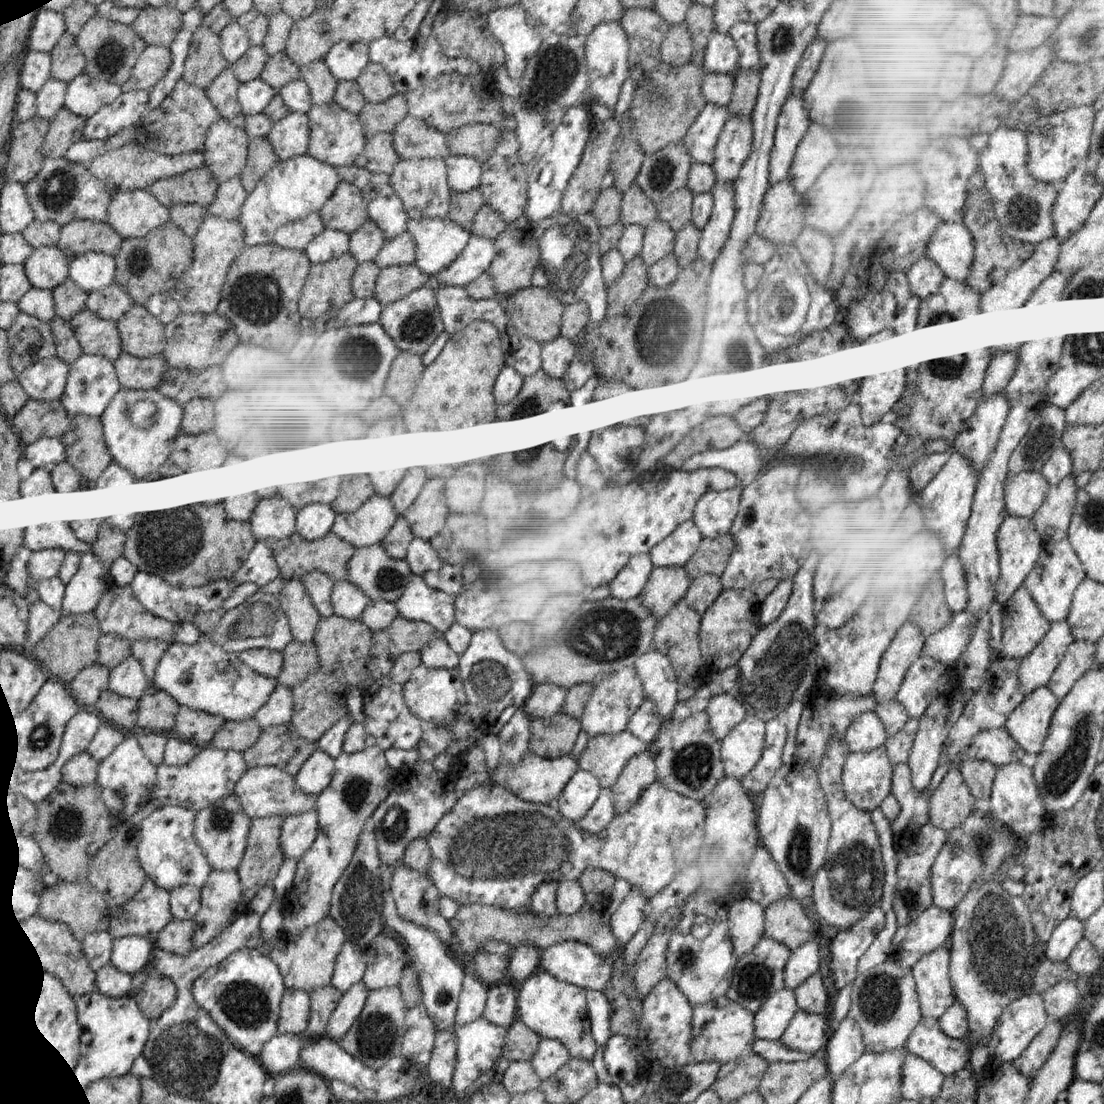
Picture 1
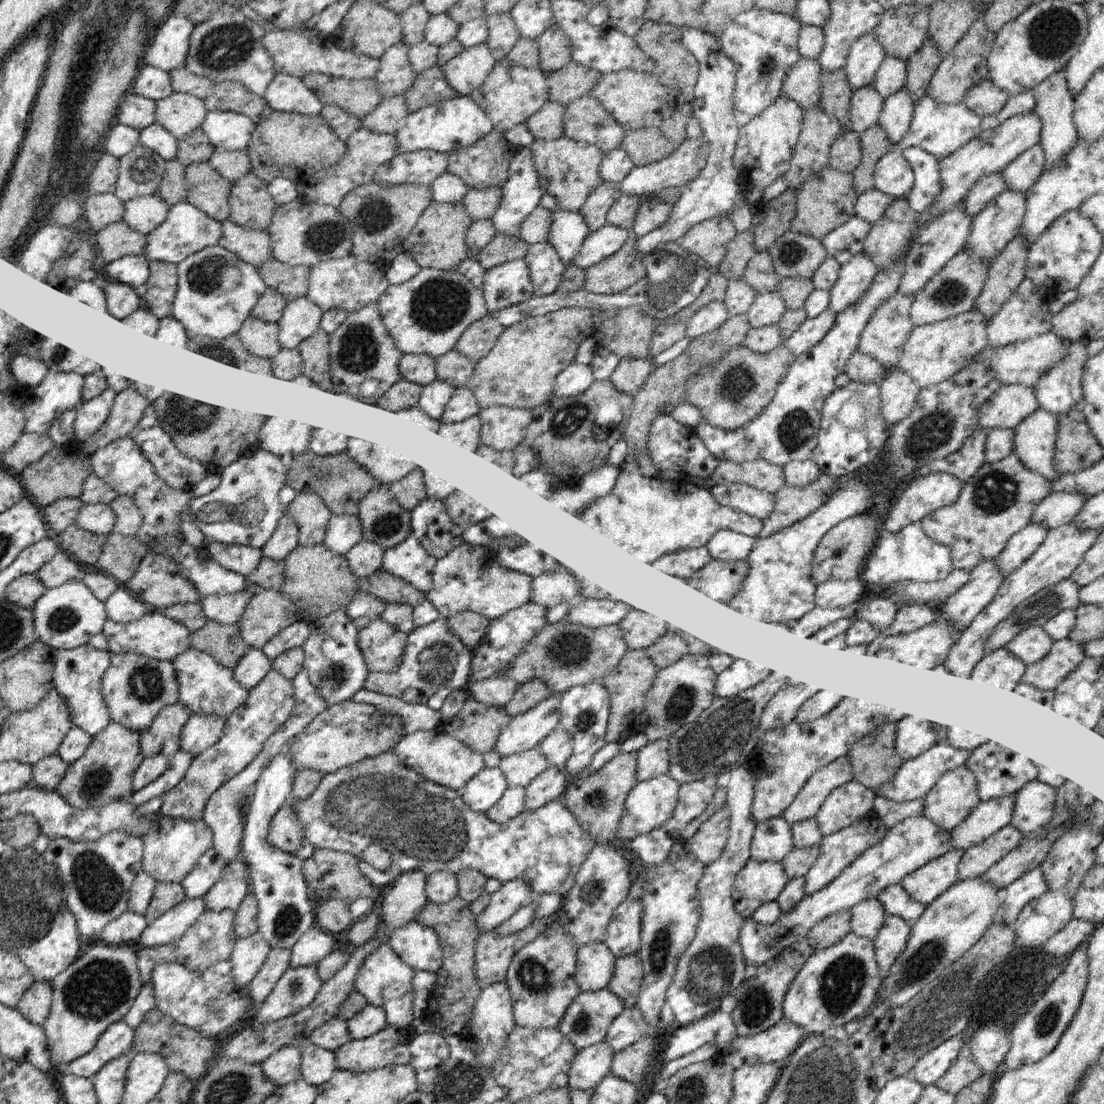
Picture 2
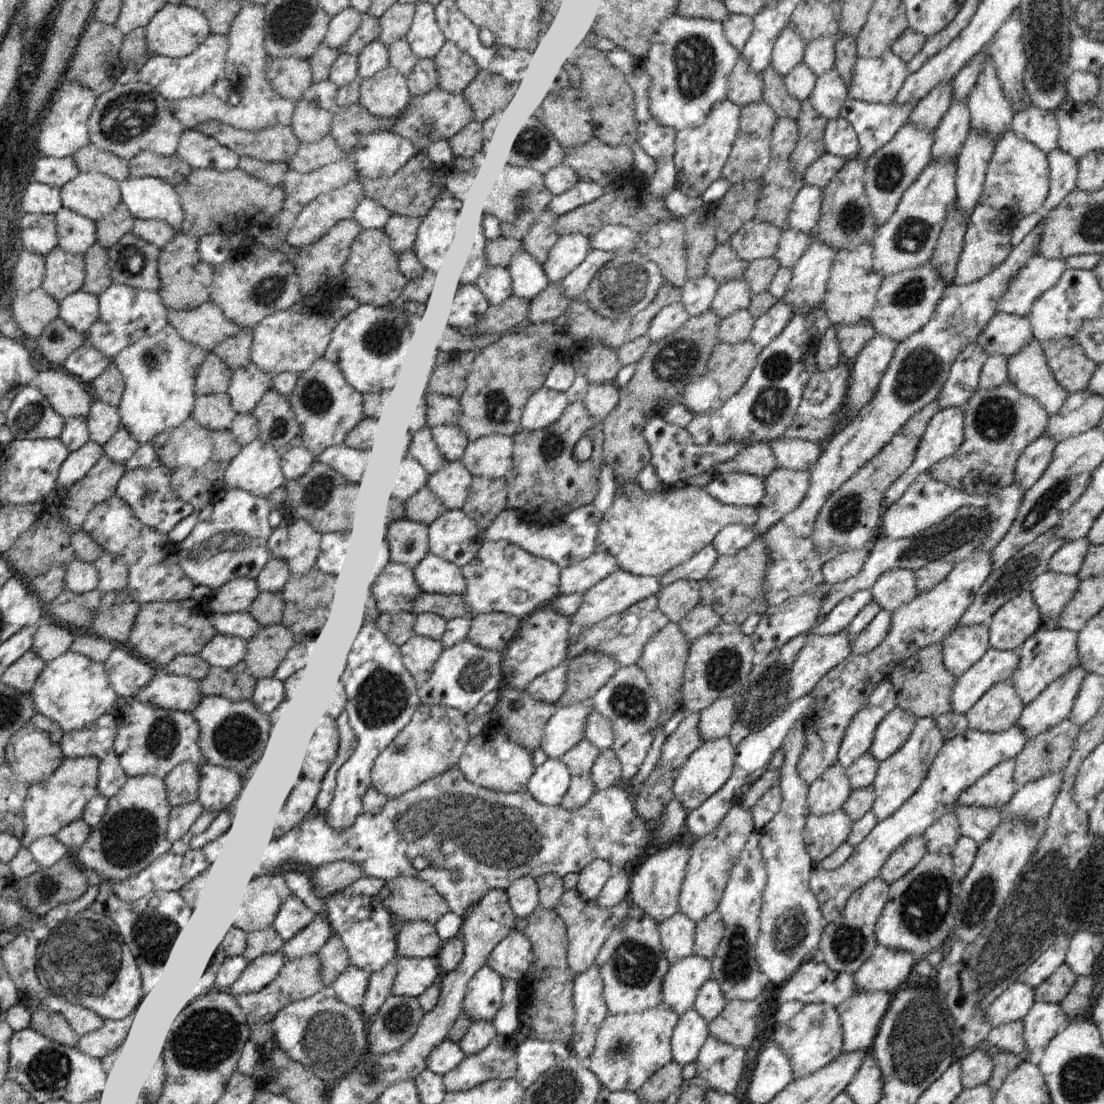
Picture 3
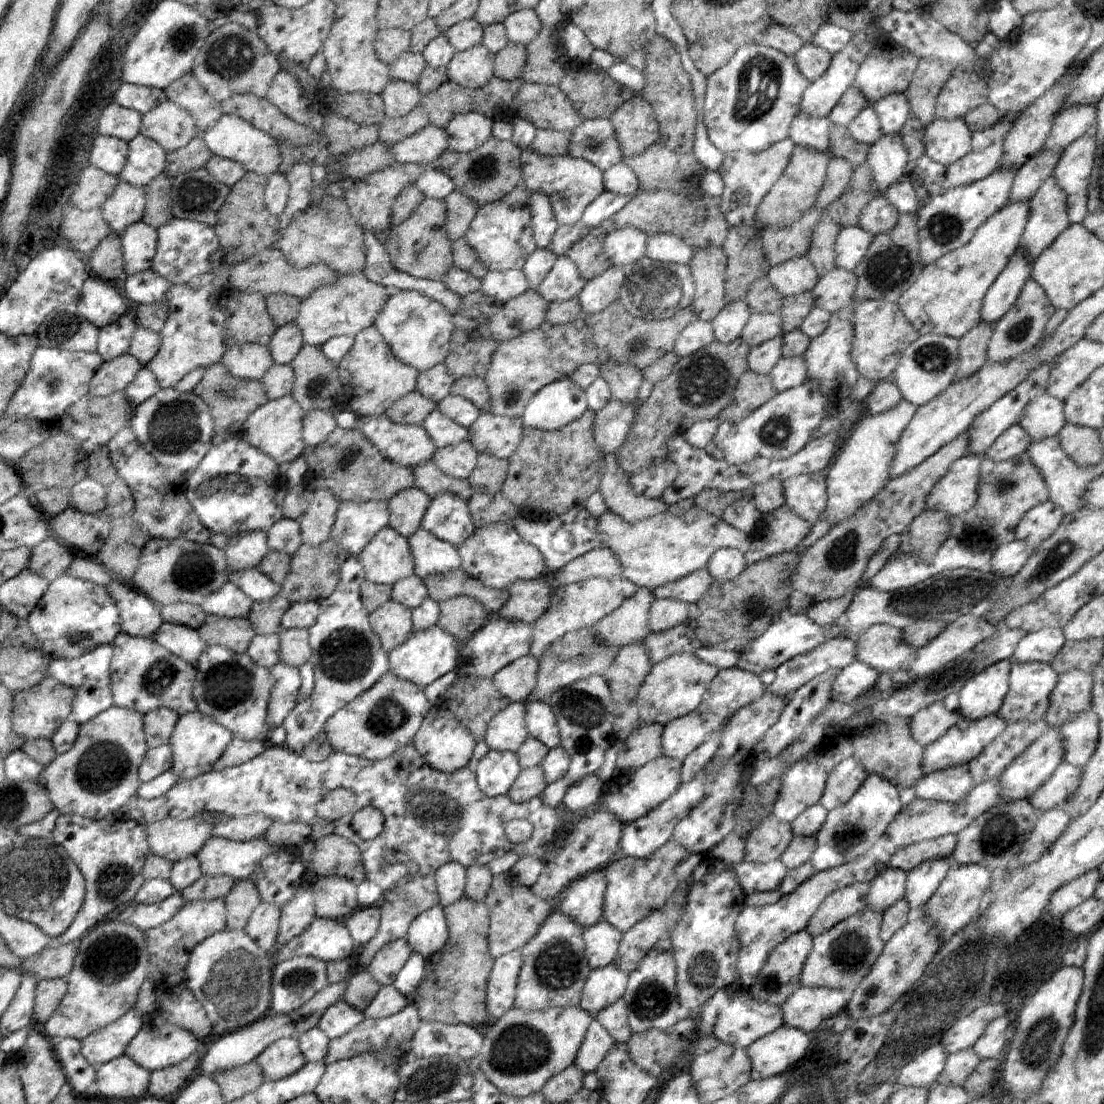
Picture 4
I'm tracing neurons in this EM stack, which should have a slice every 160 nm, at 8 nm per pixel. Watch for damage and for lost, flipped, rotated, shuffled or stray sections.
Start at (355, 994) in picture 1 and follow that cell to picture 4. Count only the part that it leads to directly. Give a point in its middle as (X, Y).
(145, 917)

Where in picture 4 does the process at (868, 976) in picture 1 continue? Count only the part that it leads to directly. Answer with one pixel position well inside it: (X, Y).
(715, 1075)

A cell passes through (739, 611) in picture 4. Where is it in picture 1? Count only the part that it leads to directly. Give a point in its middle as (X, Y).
(713, 557)

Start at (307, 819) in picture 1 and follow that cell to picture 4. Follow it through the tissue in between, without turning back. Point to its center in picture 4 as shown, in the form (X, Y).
(198, 742)

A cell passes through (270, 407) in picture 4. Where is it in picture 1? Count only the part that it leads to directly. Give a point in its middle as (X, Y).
(274, 517)

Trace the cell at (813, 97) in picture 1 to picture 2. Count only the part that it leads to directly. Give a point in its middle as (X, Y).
(999, 223)

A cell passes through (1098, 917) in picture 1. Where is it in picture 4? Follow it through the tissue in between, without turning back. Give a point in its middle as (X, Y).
(942, 1100)

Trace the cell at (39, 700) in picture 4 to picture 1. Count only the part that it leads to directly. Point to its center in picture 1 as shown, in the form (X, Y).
(149, 913)

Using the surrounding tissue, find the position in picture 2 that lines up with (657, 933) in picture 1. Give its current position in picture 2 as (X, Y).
(509, 944)

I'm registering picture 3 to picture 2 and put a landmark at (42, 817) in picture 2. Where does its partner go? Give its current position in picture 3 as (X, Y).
(86, 879)

